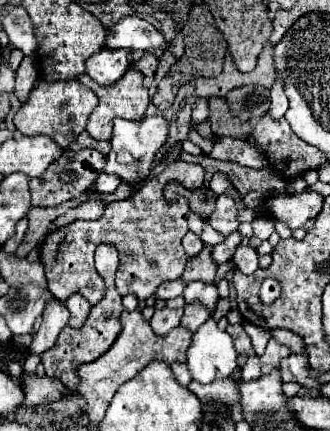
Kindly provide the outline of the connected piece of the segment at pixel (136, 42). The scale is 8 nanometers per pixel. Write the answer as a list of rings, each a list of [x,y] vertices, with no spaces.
[[[127,16],[121,18],[105,38],[105,48],[109,50],[131,49],[131,50],[153,50],[153,48],[165,48],[167,42],[159,30],[155,30],[149,22]]]

